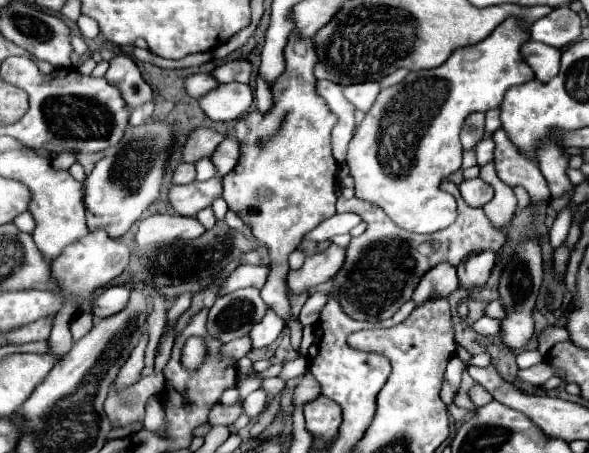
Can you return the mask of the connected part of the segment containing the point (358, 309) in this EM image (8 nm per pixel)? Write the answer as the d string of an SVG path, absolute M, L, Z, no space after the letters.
M443 180L441 190L455 196L459 216L455 224L433 234L397 232L395 222L389 220L389 216L379 206L357 198L337 200L337 212L355 212L367 222L367 230L359 238L351 238L345 250L345 262L341 270L335 274L335 282L331 288L331 296L337 298L345 314L349 314L353 320L379 322L391 318L407 300L411 300L421 276L441 262L459 266L459 262L469 254L485 250L499 252L507 234L495 230L481 208L467 206L455 184Z

